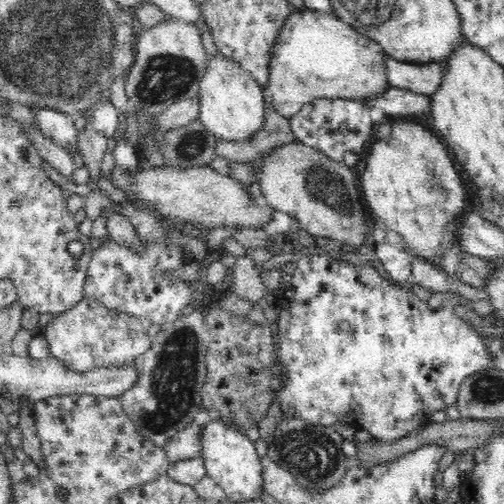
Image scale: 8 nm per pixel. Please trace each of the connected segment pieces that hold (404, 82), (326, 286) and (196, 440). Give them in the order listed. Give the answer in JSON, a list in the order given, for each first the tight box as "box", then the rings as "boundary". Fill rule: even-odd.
[{"box":[384,54,442,95],"boundary":[[[384,54],[384,71],[390,87],[408,90],[414,94],[430,95],[436,92],[442,80],[440,63],[412,63],[396,60]]]},{"box":[271,255,493,440],"boundary":[[[326,255],[306,256],[302,260],[297,260],[295,266],[296,269],[290,282],[283,285],[272,299],[272,314],[278,325],[278,335],[272,337],[271,341],[271,345],[275,347],[274,354],[272,354],[272,368],[274,378],[283,376],[280,388],[272,392],[272,403],[279,402],[284,420],[300,419],[306,423],[325,427],[334,427],[338,422],[348,422],[352,426],[368,430],[375,439],[394,440],[412,432],[414,428],[422,424],[431,422],[430,415],[433,412],[445,411],[448,406],[457,402],[458,392],[465,378],[493,365],[490,363],[493,358],[492,354],[486,351],[476,330],[454,315],[450,308],[432,312],[427,302],[420,300],[409,289],[398,286],[398,284],[396,286],[396,283],[392,283],[390,278],[383,278],[374,267],[345,265]]]},{"box":[163,422,200,463],"boundary":[[[193,422],[189,427],[177,432],[166,441],[163,450],[170,463],[200,457],[200,424]]]}]

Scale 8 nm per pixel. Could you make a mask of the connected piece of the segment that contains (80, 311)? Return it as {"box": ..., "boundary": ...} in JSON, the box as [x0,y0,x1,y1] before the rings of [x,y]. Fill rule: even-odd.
{"box":[38,296,150,373],"boundary":[[[84,296],[67,312],[59,313],[43,329],[38,330],[47,343],[50,357],[58,359],[66,369],[83,373],[100,367],[132,365],[135,358],[150,350],[150,338],[143,322],[122,312],[111,312],[104,304]]]}

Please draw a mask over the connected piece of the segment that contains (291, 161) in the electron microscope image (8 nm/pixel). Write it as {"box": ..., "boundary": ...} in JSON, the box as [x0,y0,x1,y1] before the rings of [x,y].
{"box":[252,139,372,248],"boundary":[[[297,139],[270,148],[252,160],[252,166],[267,206],[274,212],[296,219],[314,236],[332,238],[340,244],[358,248],[365,241],[372,241],[369,212],[355,174],[348,166]]]}

